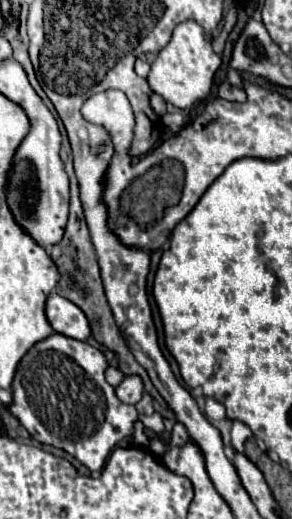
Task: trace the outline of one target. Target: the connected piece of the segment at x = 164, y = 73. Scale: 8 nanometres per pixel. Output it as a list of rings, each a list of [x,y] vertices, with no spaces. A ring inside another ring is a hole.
[[[184,21],[174,29],[170,43],[158,53],[156,61],[150,67],[148,85],[154,93],[164,97],[166,103],[172,103],[178,109],[190,109],[194,103],[208,97],[216,69],[220,67],[220,57],[212,51],[210,41],[204,35],[204,29],[194,21]]]

